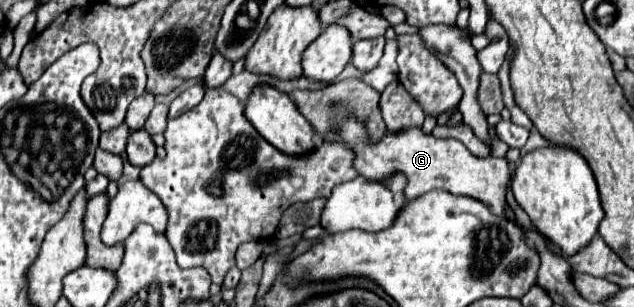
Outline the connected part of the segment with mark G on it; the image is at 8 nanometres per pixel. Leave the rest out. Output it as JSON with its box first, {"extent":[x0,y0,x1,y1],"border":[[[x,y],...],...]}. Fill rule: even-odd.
{"extent":[340,117,508,217],"border":[[[354,117],[340,121],[340,135],[346,145],[356,153],[354,167],[366,179],[384,181],[396,173],[404,173],[408,185],[404,187],[406,201],[412,201],[428,191],[444,189],[452,195],[474,197],[488,205],[488,209],[498,215],[506,217],[504,201],[506,201],[506,183],[508,183],[508,165],[506,159],[498,157],[476,157],[472,155],[460,141],[456,139],[436,139],[434,135],[424,135],[422,129],[408,129],[402,133],[384,133],[378,143],[368,143],[368,135],[362,123]]]}

